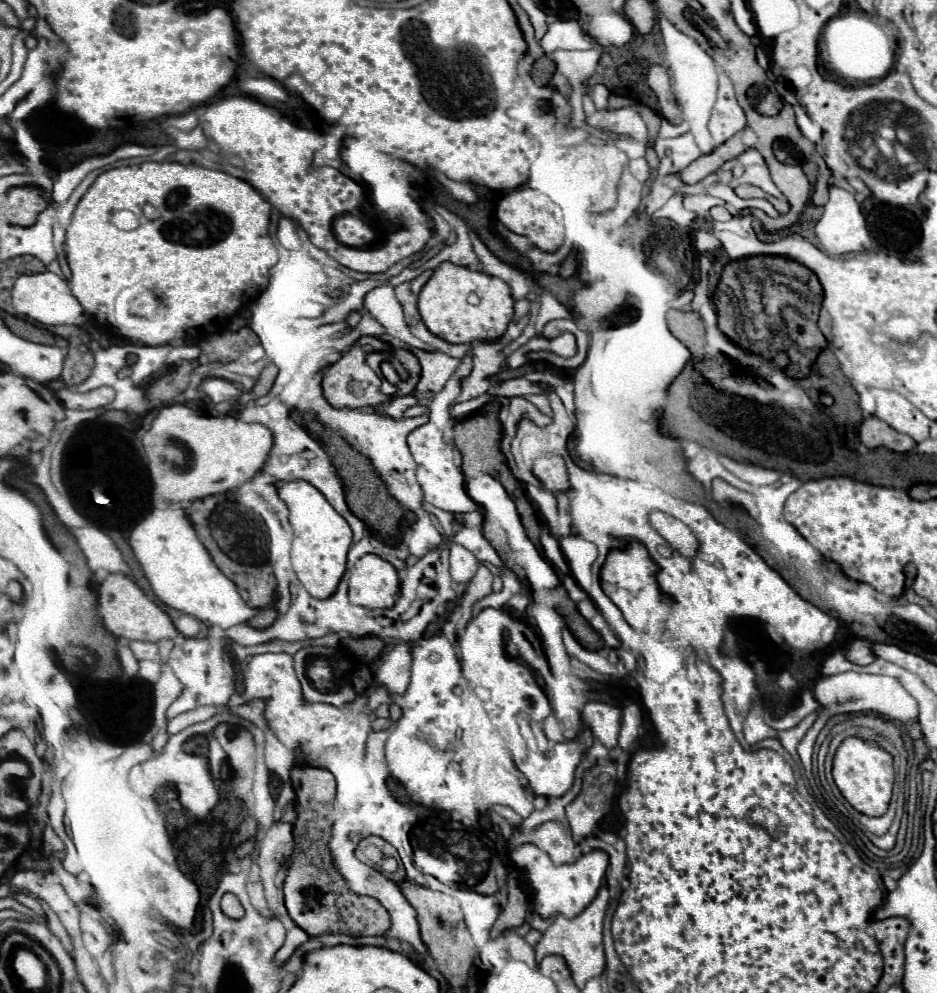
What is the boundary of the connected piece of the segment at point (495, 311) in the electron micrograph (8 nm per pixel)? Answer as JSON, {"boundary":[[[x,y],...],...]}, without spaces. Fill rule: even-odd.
{"boundary":[[[442,262],[418,296],[418,310],[428,330],[452,344],[474,340],[496,340],[514,316],[510,286],[486,272],[474,272],[452,262]]]}

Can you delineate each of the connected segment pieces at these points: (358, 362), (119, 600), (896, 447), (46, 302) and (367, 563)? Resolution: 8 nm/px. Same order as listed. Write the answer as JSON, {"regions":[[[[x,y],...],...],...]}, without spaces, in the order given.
{"regions":[[[[358,342],[326,370],[322,388],[326,400],[334,408],[368,408],[368,406],[380,406],[386,400],[390,400],[390,396],[384,396],[380,391],[381,378],[376,376],[376,372],[366,364],[366,356],[368,356],[368,348],[362,342]]],[[[110,574],[100,584],[100,616],[104,626],[118,638],[126,640],[146,640],[146,642],[160,642],[168,638],[176,638],[178,630],[172,624],[170,616],[158,608],[140,588],[134,580],[130,580],[126,574]]],[[[874,416],[860,424],[860,440],[868,448],[884,446],[894,452],[910,452],[916,446],[916,442],[908,434],[896,432],[892,426],[884,424]]],[[[48,270],[40,272],[40,274],[20,276],[12,288],[12,304],[18,314],[24,314],[40,324],[46,324],[46,326],[54,326],[54,324],[80,326],[86,322],[86,312],[84,312],[84,308],[80,308],[80,302],[72,296],[68,282]]],[[[366,554],[350,574],[350,602],[366,608],[392,608],[400,594],[396,568],[376,554]]]]}

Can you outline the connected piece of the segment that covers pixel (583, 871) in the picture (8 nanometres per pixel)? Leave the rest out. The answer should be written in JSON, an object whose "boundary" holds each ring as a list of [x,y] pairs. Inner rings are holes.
{"boundary":[[[524,844],[512,852],[512,862],[518,866],[520,874],[524,876],[530,894],[534,894],[534,912],[538,912],[542,918],[550,918],[552,914],[560,912],[562,916],[578,916],[594,898],[598,888],[602,886],[604,874],[608,870],[608,854],[600,850],[592,850],[588,854],[582,854],[574,864],[562,864],[556,866],[548,858],[546,852],[532,844]]]}

